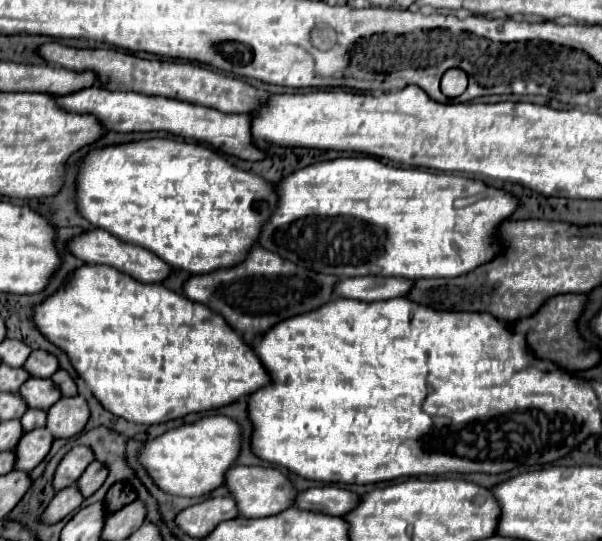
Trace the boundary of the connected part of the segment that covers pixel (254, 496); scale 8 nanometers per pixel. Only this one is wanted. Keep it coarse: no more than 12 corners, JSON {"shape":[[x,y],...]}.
{"shape":[[229,467],[239,515],[269,517],[293,505],[291,481],[273,467]]}

